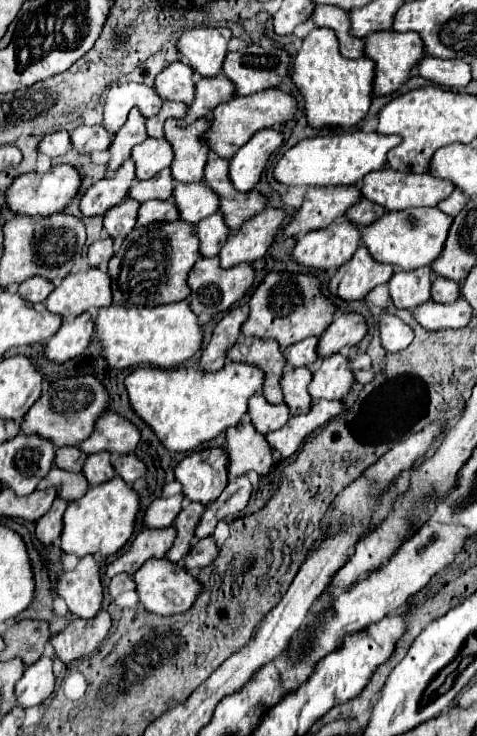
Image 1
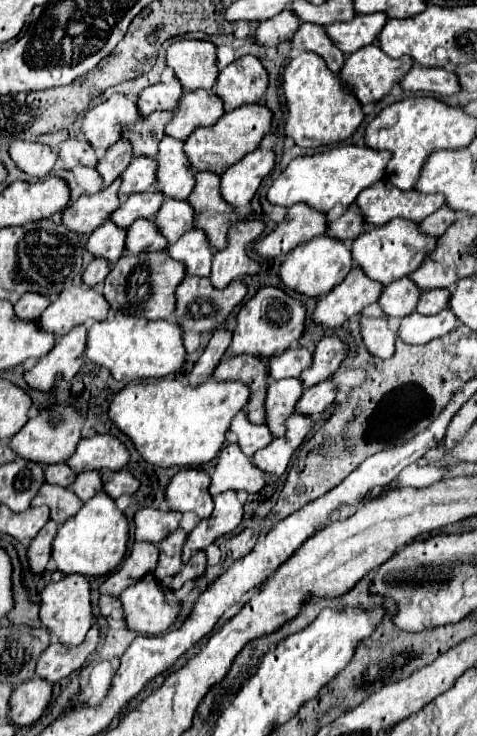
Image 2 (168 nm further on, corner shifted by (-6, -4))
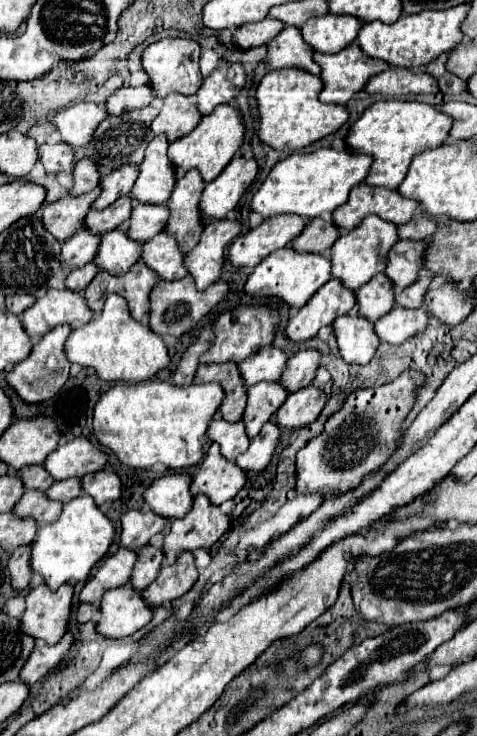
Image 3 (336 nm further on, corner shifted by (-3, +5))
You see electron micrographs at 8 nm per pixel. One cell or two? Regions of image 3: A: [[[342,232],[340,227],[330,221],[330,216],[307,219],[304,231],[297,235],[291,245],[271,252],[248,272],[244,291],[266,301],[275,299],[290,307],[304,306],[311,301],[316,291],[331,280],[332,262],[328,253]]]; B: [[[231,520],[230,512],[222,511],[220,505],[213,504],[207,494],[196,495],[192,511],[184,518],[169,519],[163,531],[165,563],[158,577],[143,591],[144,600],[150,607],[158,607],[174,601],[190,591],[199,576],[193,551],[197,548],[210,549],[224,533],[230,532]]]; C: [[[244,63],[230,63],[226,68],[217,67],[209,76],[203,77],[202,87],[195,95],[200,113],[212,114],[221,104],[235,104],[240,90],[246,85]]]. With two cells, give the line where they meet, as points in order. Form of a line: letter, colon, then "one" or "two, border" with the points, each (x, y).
A: two, border (290, 245), (300, 251), (312, 251), (327, 255)
B: two, border (192, 551), (184, 550), (178, 555), (175, 562), (164, 564)
C: one

